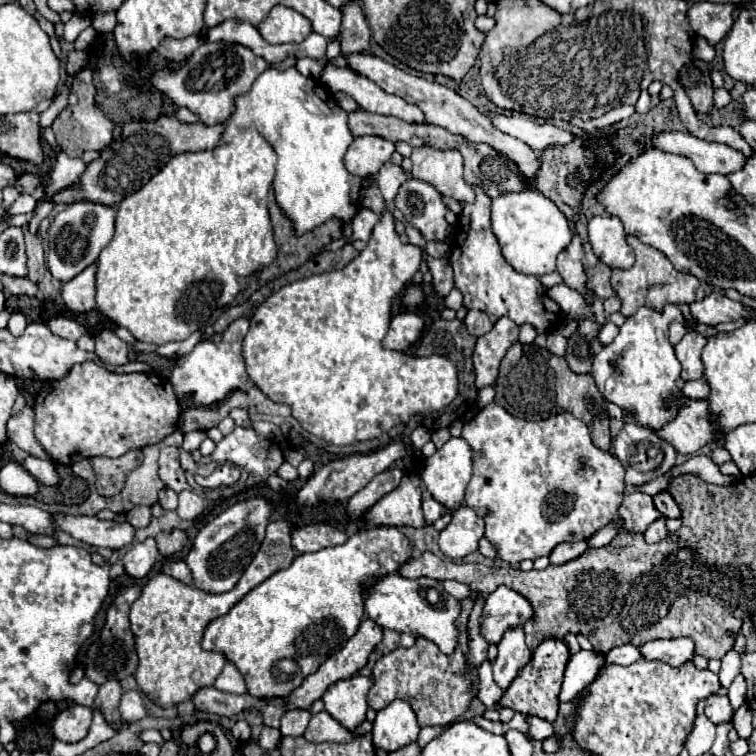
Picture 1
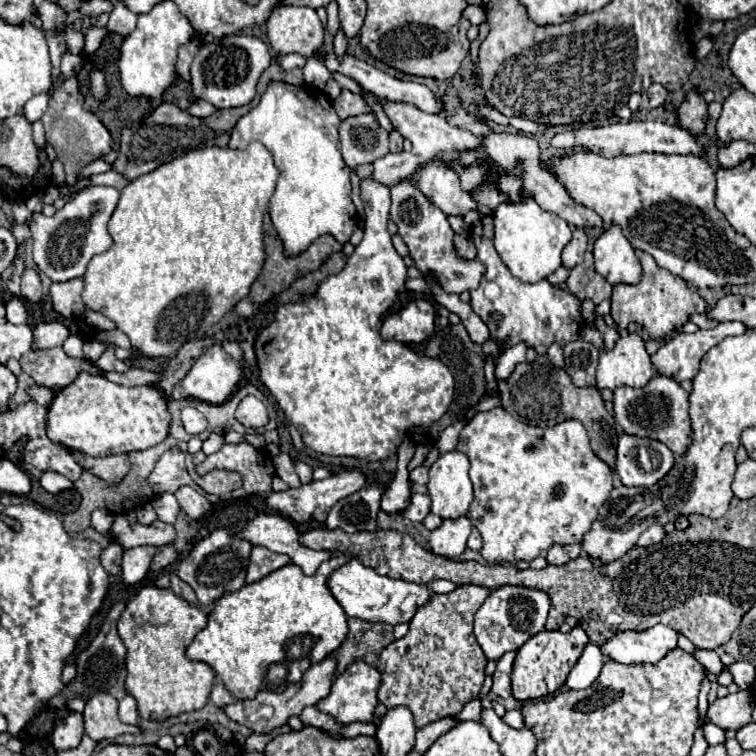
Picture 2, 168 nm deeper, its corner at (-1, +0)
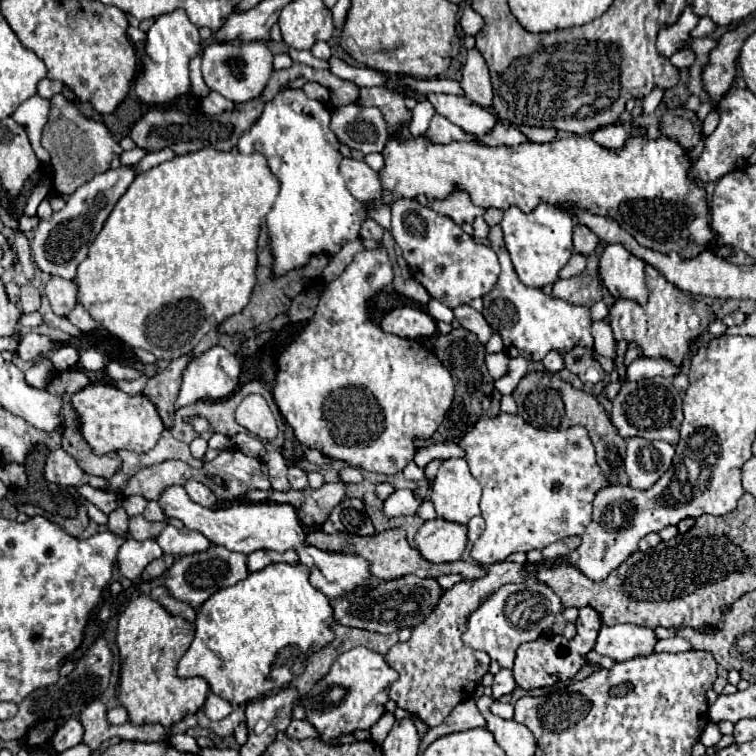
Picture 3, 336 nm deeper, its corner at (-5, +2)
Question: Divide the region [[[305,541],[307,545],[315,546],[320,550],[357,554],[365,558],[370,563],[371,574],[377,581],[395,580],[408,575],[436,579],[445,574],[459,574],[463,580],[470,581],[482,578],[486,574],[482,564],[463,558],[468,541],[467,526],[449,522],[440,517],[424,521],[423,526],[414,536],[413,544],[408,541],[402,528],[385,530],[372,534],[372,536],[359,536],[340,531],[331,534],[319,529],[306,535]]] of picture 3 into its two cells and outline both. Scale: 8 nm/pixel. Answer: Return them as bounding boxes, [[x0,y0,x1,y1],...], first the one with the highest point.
[[413,518,468,563],[305,528,486,581]]

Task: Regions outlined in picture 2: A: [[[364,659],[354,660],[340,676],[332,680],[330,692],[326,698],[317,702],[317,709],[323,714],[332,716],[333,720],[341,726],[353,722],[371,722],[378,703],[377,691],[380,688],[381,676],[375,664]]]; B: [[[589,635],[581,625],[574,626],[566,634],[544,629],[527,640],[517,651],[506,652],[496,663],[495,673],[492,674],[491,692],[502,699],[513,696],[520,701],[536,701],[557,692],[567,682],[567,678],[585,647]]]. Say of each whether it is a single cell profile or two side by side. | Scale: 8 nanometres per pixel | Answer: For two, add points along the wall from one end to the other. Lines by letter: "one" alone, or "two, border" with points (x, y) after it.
A: one
B: two, border (516, 651), (512, 662), (510, 678), (512, 695)

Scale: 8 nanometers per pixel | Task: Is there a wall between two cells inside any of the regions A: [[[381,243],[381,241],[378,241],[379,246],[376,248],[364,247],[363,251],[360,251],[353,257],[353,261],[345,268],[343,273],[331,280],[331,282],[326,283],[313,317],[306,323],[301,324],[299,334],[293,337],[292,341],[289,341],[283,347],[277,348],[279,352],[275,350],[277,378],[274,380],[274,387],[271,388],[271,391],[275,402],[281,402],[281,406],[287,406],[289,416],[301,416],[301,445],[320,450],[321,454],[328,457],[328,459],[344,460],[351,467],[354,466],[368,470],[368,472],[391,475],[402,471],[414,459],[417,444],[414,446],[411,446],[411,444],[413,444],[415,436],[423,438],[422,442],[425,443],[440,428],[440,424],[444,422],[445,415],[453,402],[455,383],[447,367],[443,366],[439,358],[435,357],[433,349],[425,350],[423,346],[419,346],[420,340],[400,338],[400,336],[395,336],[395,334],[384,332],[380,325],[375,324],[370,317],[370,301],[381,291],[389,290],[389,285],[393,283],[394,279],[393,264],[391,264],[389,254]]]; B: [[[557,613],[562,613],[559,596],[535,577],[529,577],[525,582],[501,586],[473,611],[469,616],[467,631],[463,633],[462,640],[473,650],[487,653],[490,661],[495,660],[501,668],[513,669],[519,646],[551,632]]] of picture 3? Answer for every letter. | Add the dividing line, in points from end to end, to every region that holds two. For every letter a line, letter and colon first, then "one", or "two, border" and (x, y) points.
A: one
B: one

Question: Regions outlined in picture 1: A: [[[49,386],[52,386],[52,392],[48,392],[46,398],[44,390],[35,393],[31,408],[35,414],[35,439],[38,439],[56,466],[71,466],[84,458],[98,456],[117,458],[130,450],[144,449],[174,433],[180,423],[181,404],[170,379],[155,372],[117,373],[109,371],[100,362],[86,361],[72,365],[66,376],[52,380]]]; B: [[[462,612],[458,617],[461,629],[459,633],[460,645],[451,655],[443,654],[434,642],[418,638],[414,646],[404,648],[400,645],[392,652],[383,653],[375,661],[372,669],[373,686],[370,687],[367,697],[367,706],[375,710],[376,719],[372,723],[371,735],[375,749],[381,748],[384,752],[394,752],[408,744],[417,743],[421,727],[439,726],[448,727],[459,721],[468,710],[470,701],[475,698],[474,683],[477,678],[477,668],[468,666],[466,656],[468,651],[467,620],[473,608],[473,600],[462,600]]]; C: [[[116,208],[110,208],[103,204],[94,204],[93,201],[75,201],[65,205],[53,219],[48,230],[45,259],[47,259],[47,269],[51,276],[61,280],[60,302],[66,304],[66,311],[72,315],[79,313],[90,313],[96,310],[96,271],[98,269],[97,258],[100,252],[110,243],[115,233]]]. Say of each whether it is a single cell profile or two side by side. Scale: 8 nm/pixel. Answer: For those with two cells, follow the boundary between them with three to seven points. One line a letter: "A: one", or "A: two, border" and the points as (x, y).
A: one
B: two, border (376, 713), (394, 699), (403, 699), (413, 710), (421, 726)
C: two, border (96, 262), (93, 261), (63, 283)

